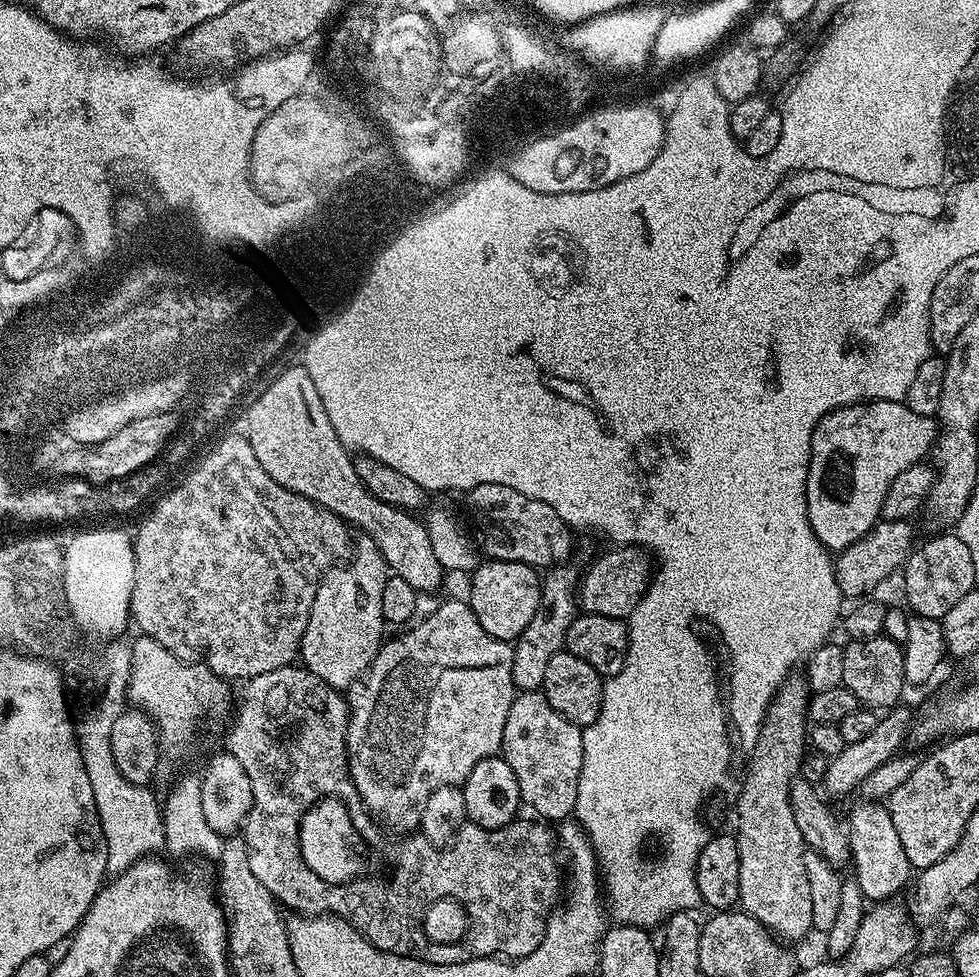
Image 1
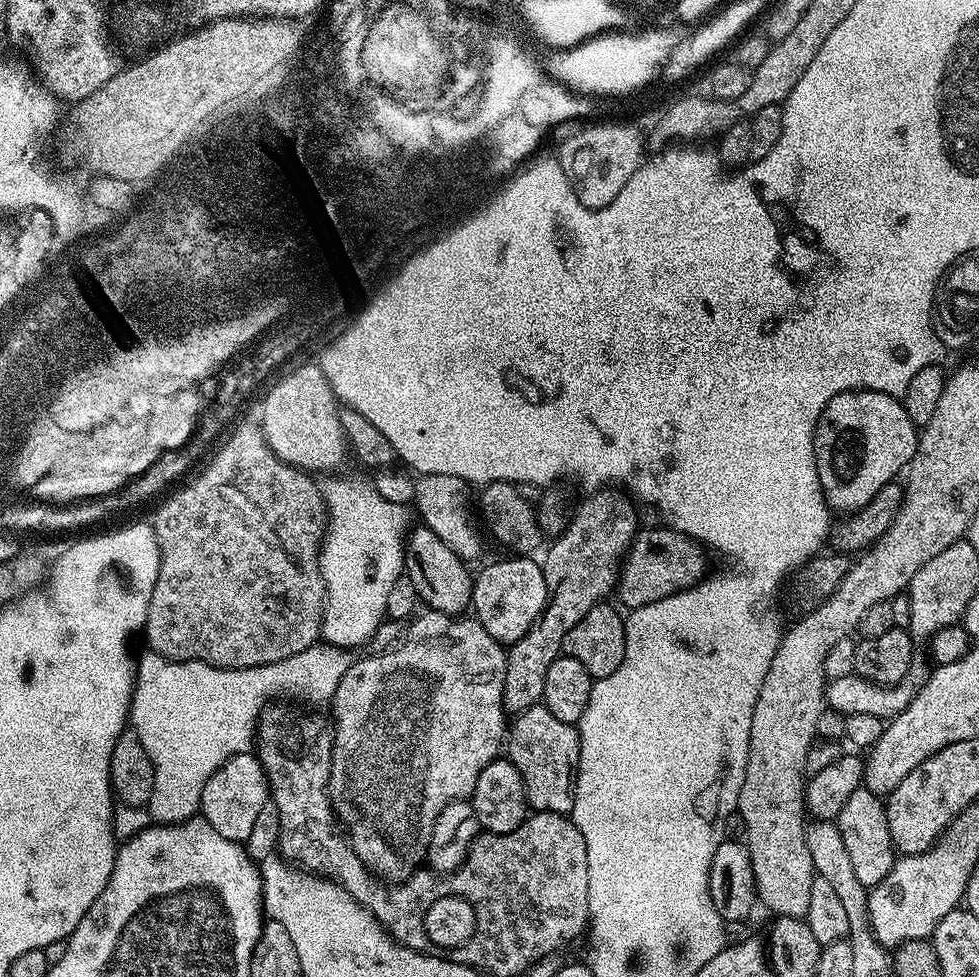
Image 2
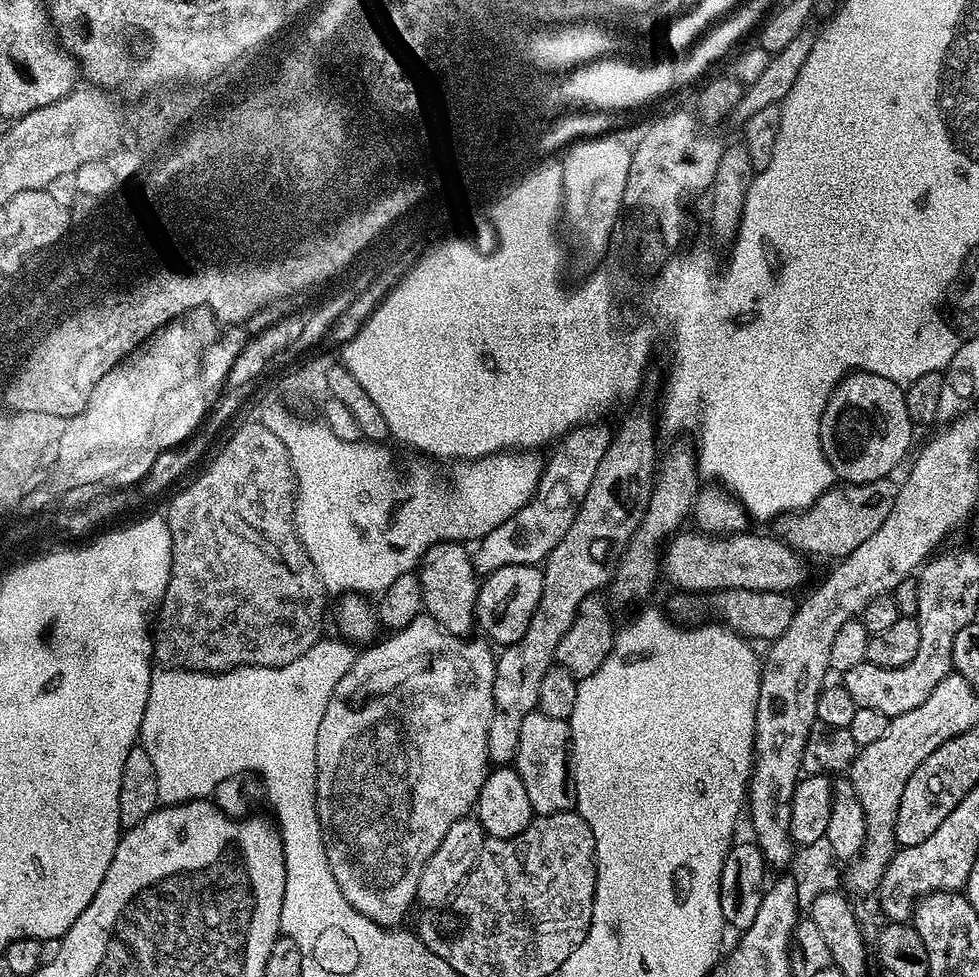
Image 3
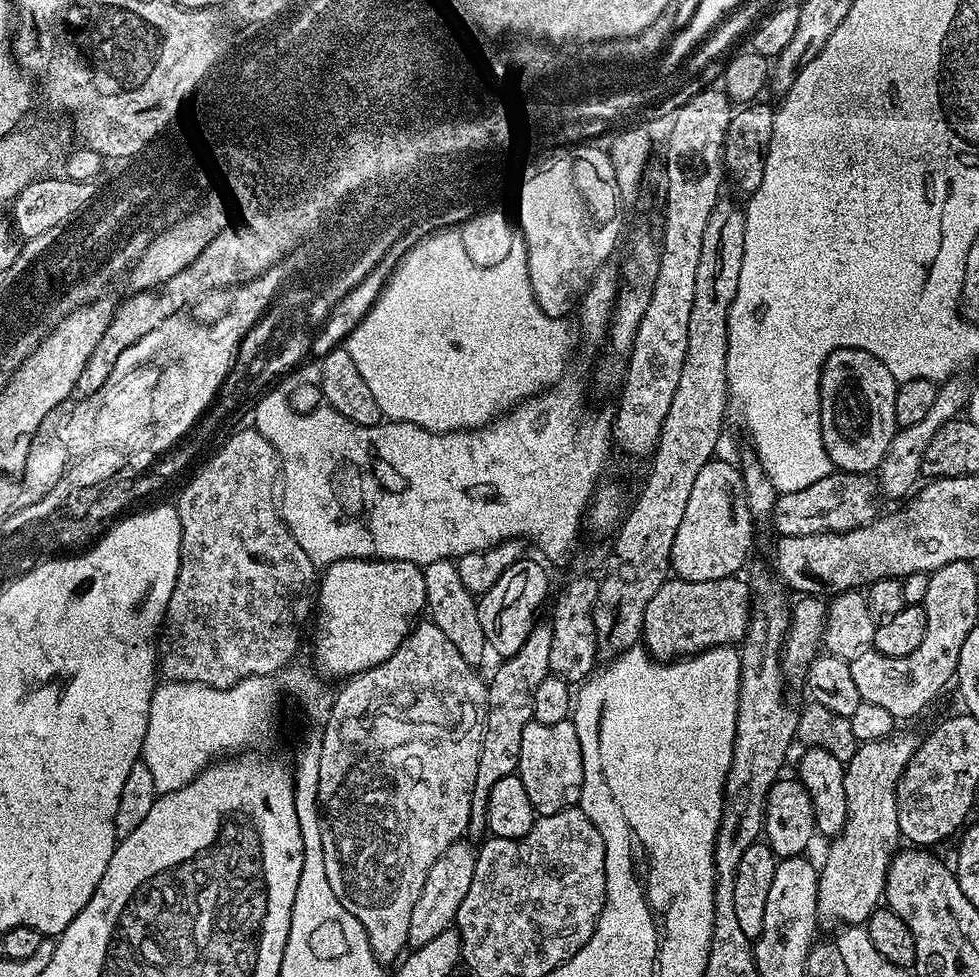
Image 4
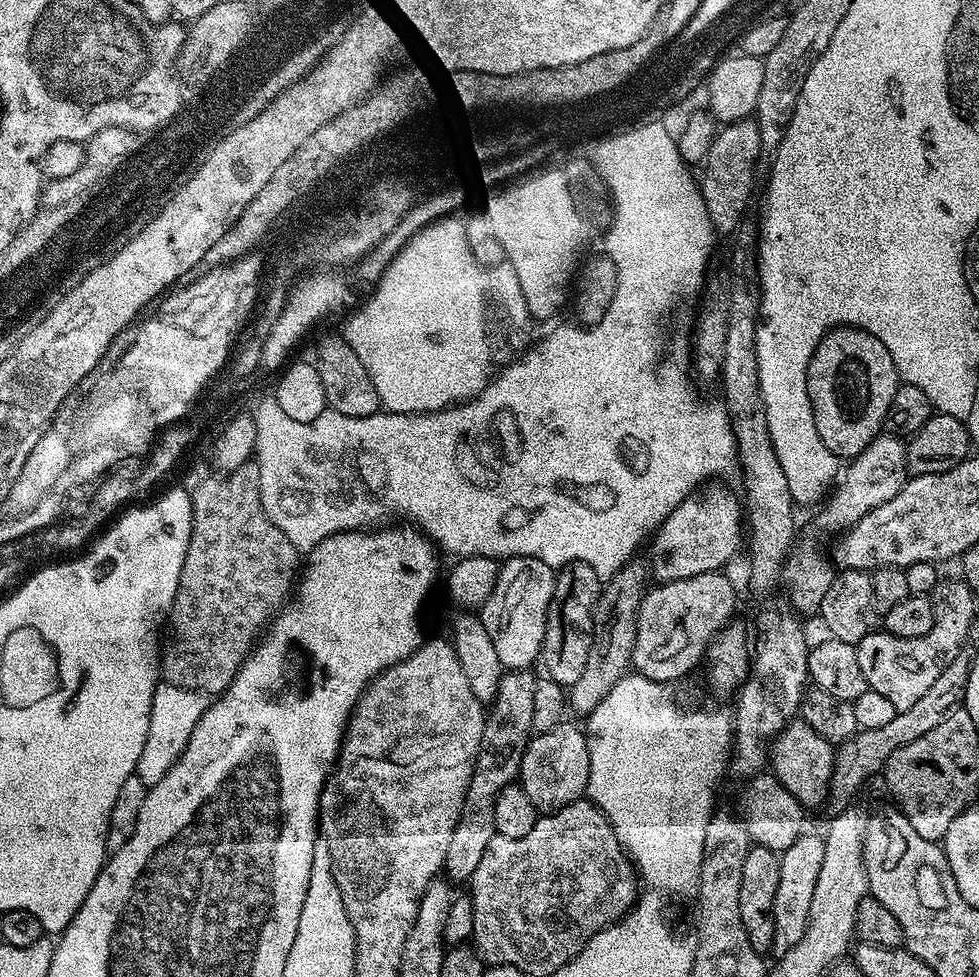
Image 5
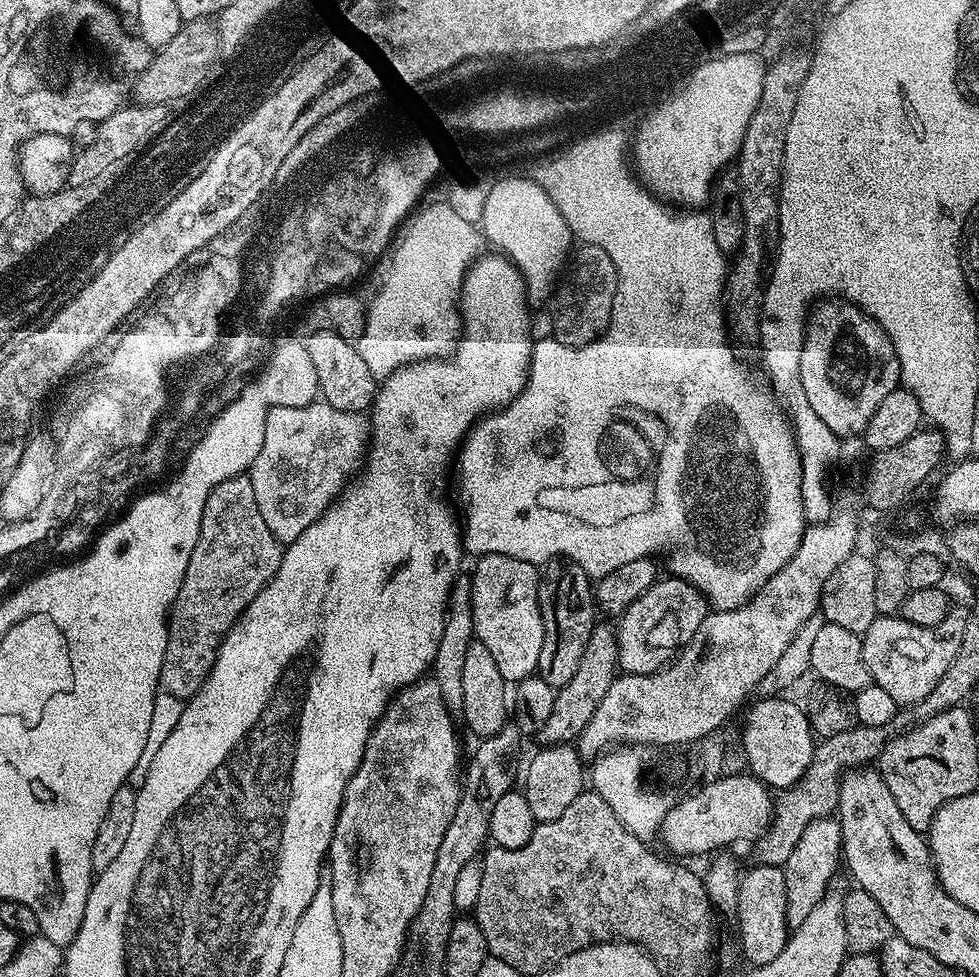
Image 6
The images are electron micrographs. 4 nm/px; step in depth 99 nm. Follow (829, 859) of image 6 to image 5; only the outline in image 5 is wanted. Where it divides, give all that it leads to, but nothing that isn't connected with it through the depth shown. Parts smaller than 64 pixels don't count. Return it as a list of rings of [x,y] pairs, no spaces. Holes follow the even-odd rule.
[[[805,834],[787,850],[779,853],[780,873],[778,874],[778,894],[774,894],[774,942],[771,951],[776,954],[788,952],[806,934],[806,922],[810,918],[810,901],[814,898],[814,886],[818,873],[822,870],[824,841],[819,835]]]

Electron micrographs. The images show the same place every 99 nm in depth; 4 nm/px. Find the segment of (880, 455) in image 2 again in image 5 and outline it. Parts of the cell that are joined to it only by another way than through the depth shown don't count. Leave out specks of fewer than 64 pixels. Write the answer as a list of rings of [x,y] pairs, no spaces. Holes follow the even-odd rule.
[[[847,326],[827,332],[818,342],[808,367],[808,393],[814,410],[814,426],[818,426],[818,438],[822,438],[826,450],[844,462],[862,454],[862,450],[866,450],[866,446],[881,435],[897,387],[898,373],[890,358],[890,350],[886,350],[886,346],[882,346],[874,334]]]

